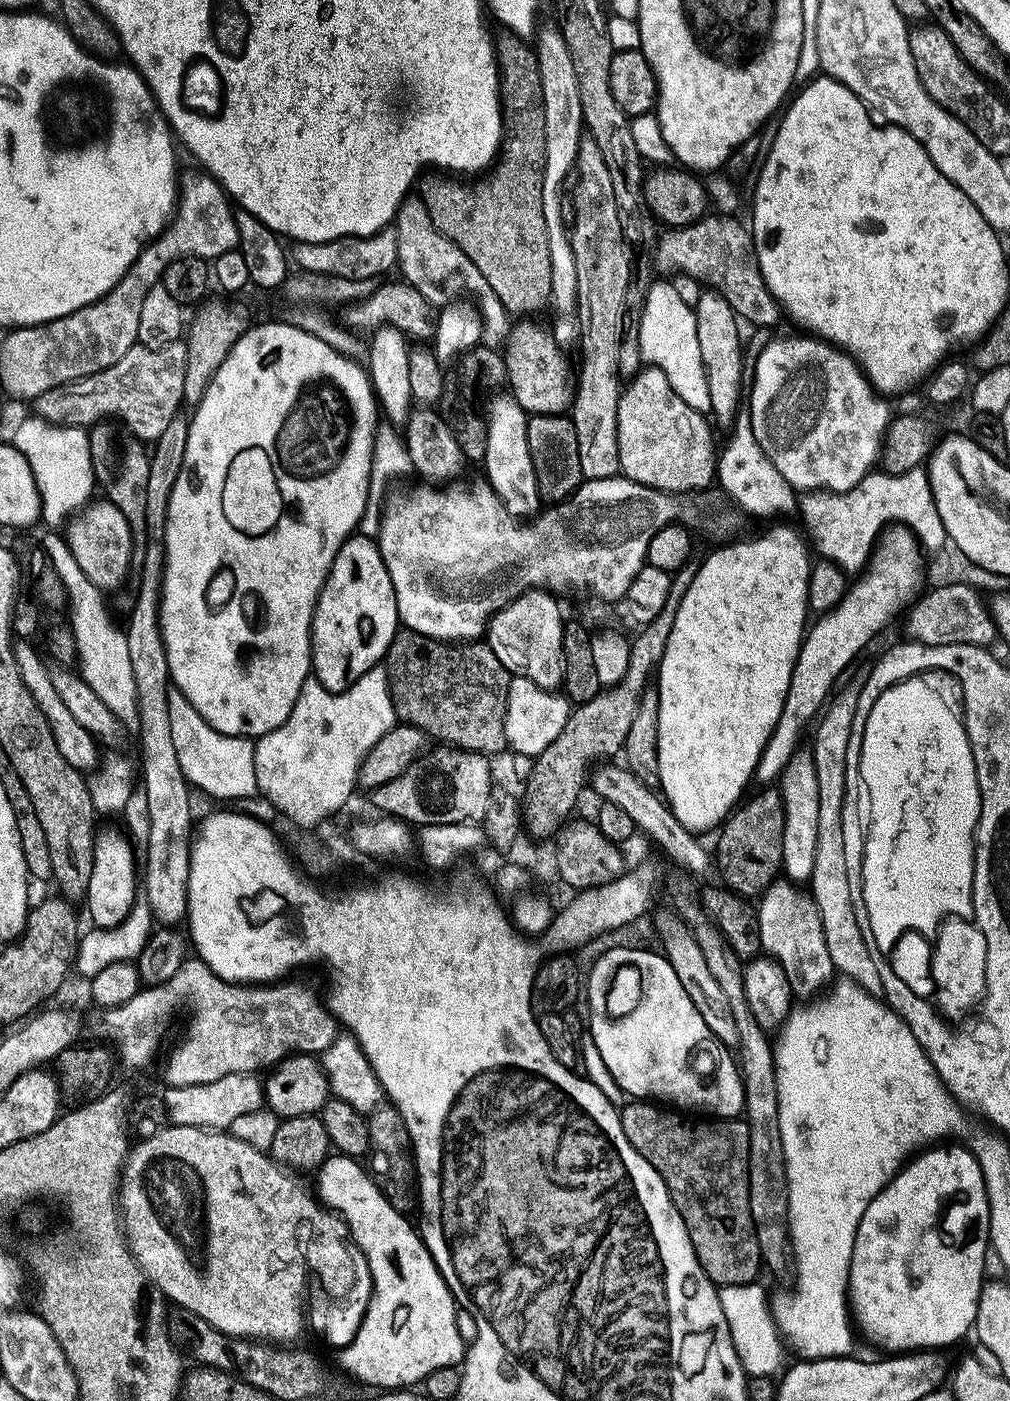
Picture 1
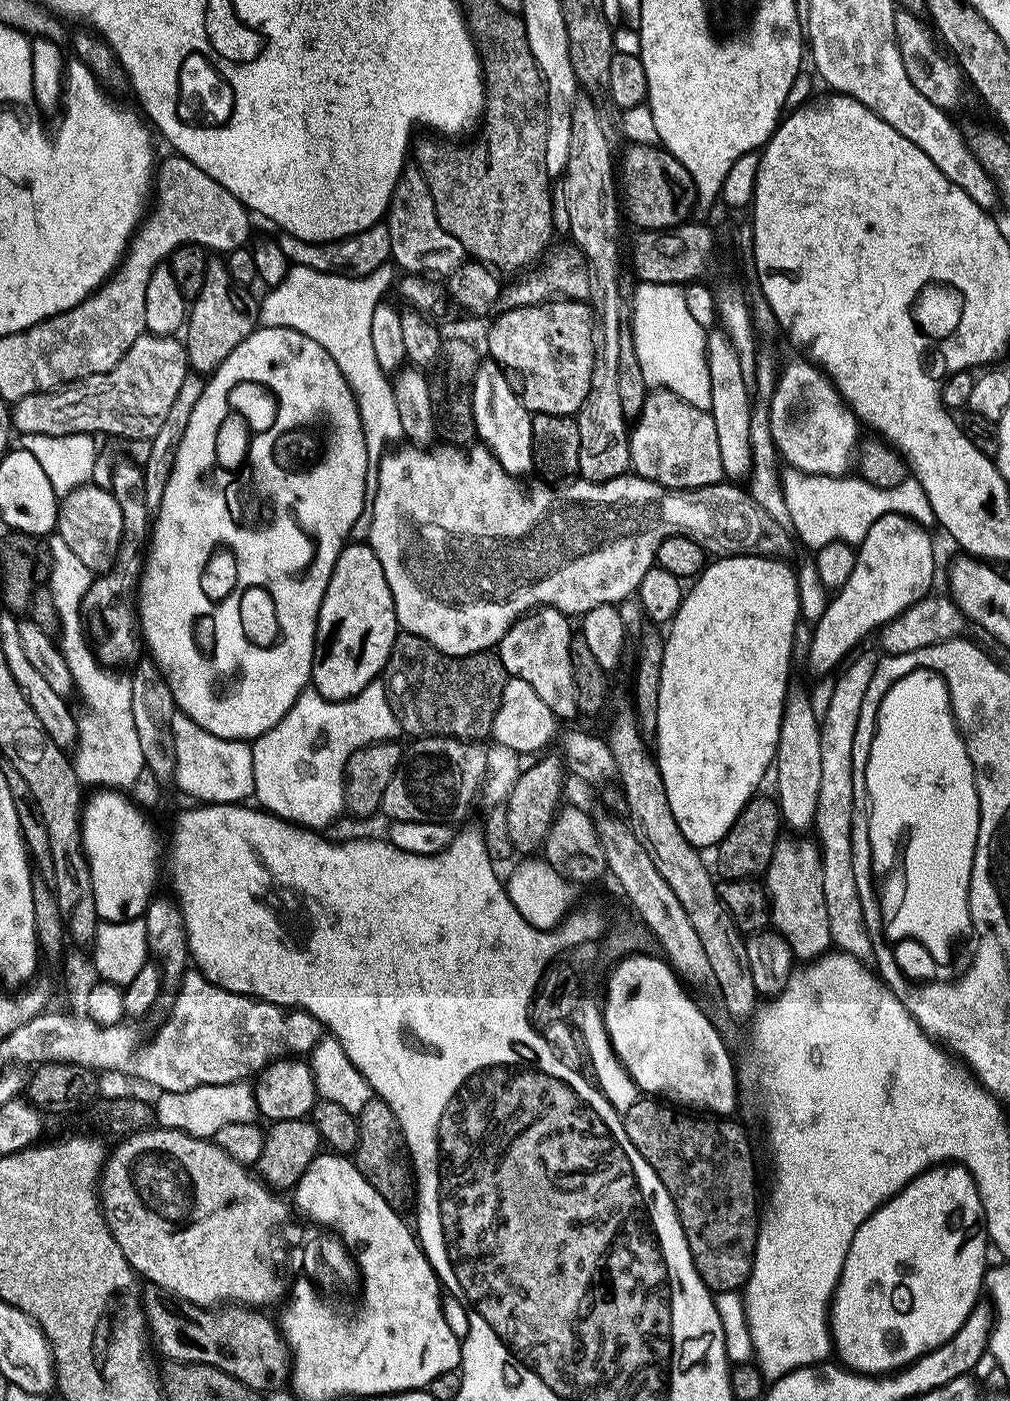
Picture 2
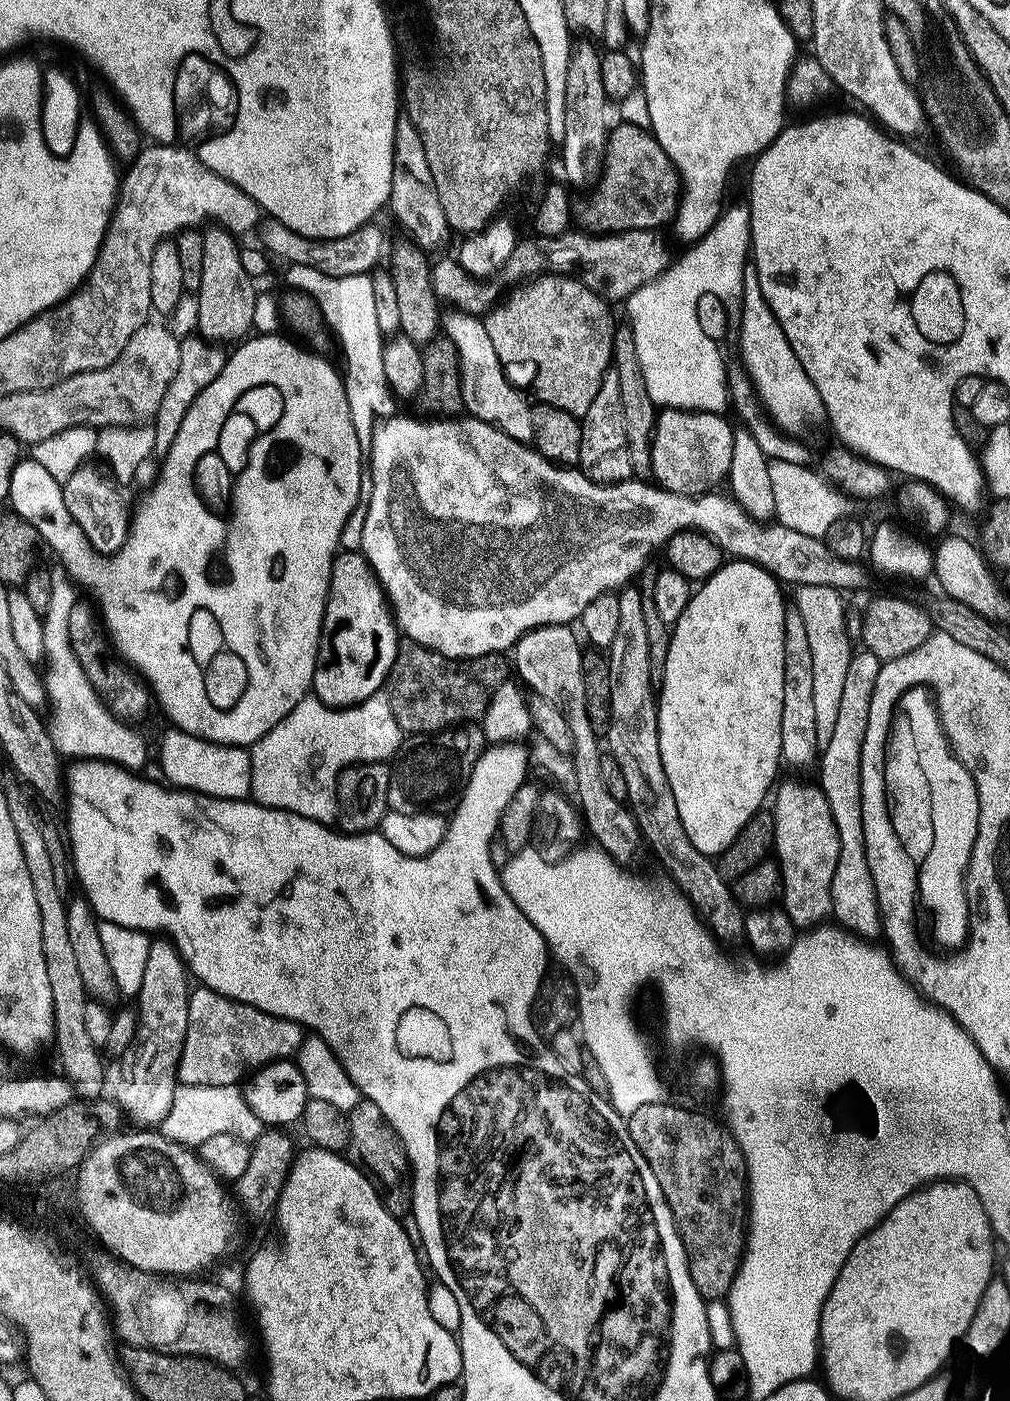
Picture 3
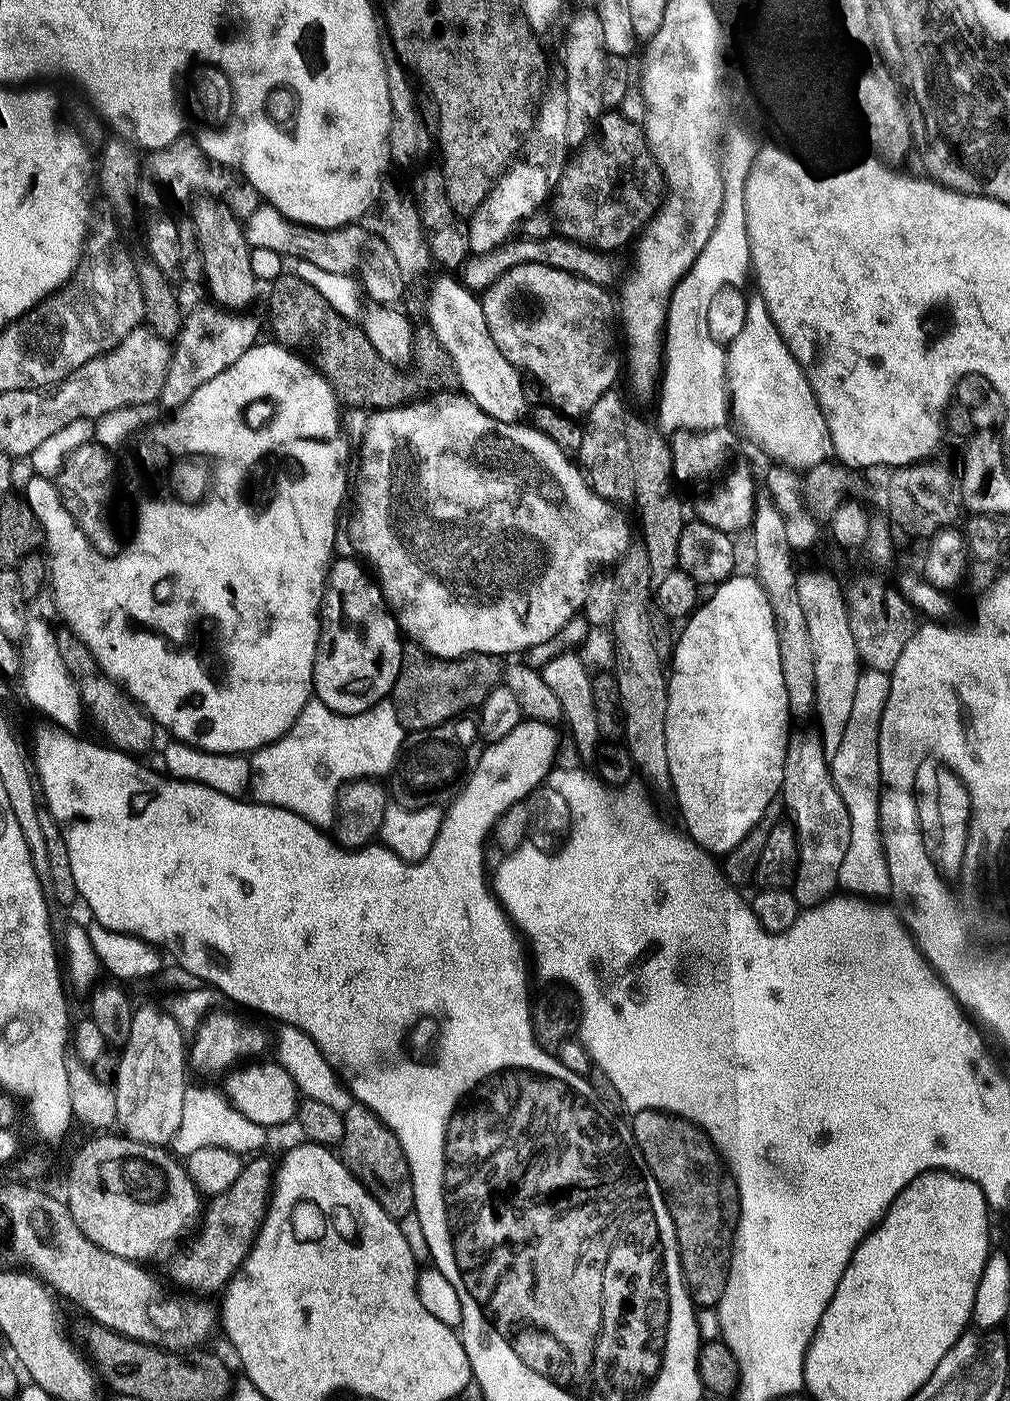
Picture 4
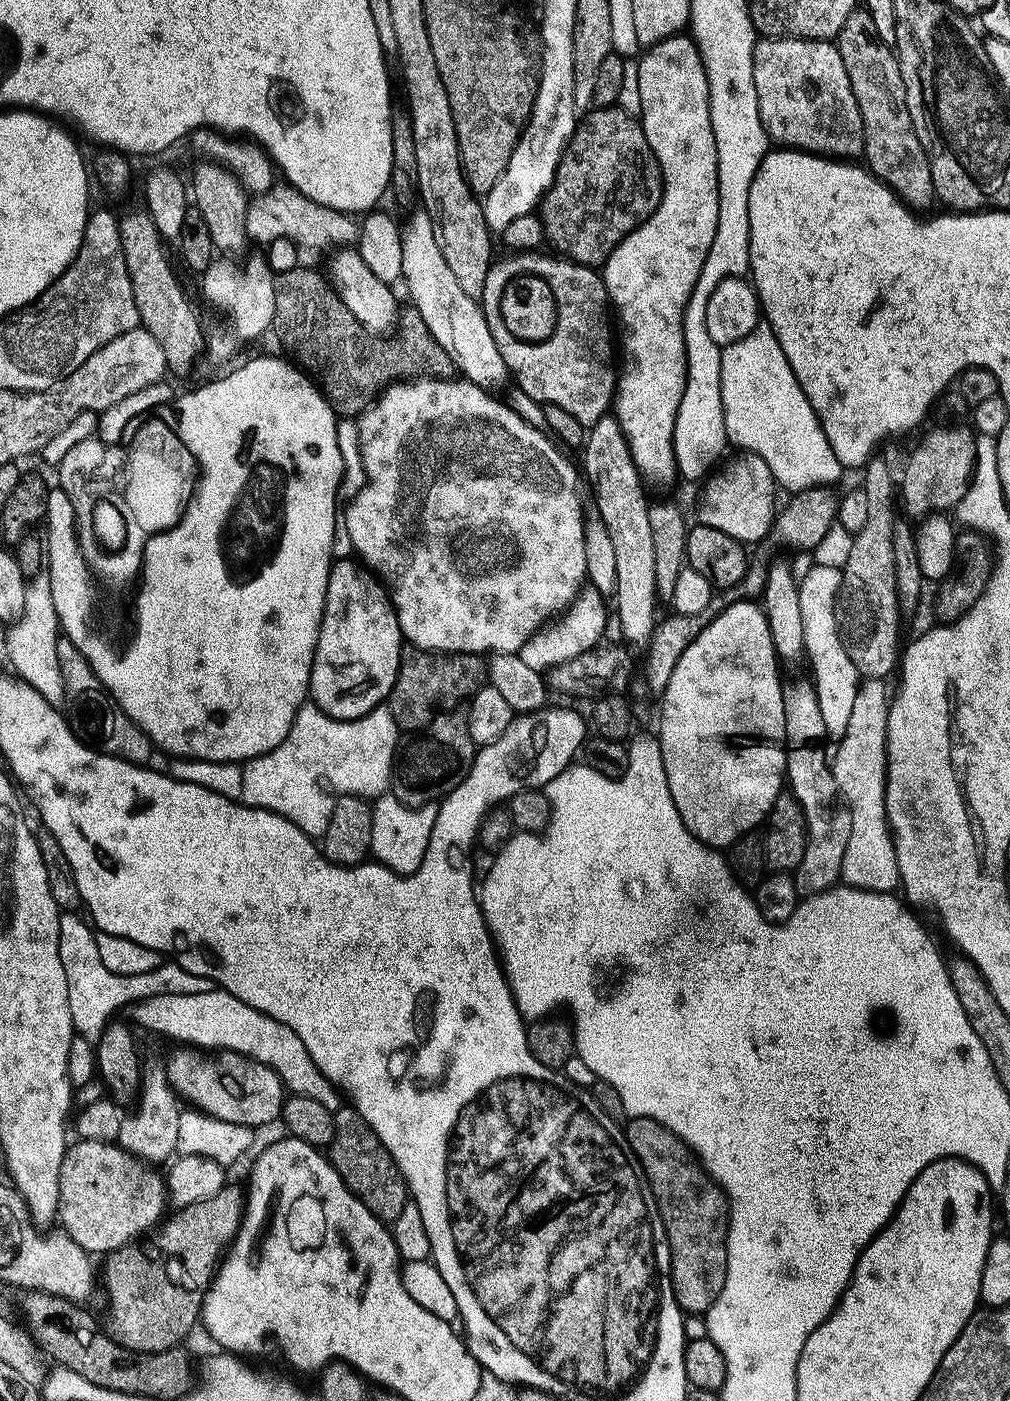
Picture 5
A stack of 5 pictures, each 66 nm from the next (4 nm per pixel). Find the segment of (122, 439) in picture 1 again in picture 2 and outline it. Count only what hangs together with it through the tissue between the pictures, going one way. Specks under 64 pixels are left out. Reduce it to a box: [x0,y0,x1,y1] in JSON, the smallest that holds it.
[81,459,154,670]

